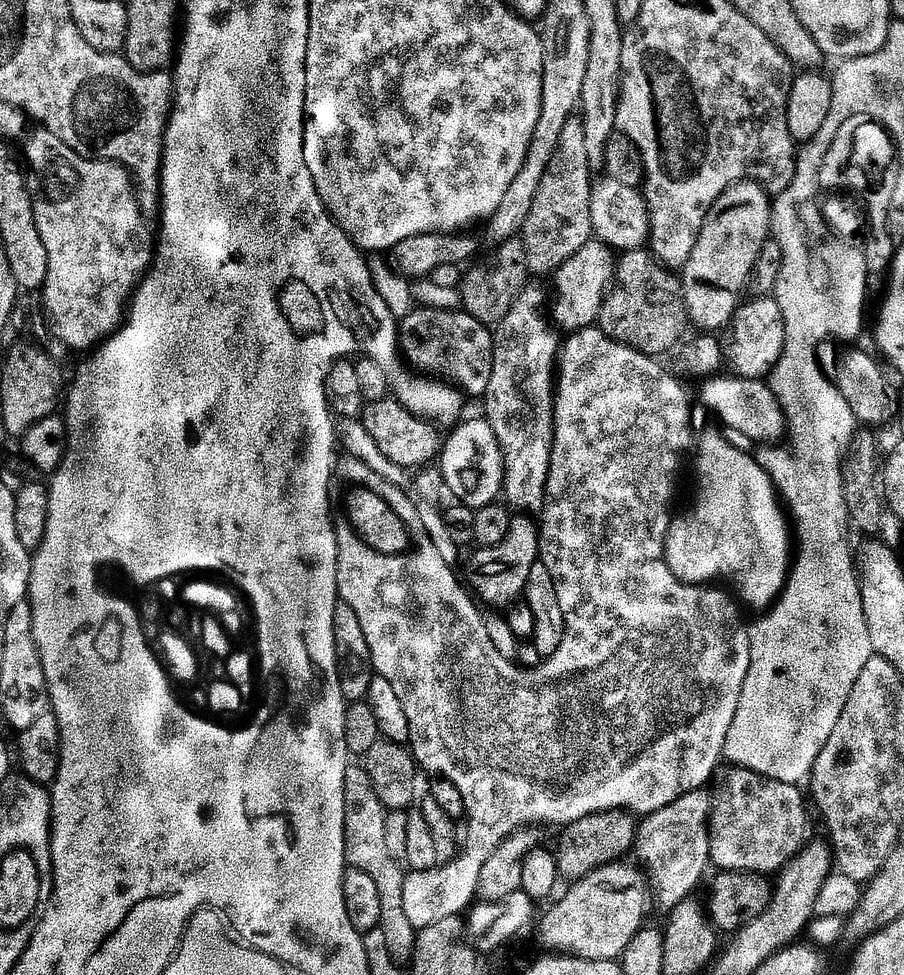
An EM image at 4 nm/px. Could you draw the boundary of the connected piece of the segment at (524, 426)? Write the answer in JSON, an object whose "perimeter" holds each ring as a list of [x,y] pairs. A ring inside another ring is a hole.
{"perimeter":[[[526,288],[515,298],[502,322],[498,326],[495,325],[492,365],[484,384],[486,390],[482,414],[494,431],[505,464],[503,497],[505,502],[507,500],[516,508],[514,510],[520,512],[525,508],[539,508],[539,510],[542,508],[550,453],[550,430],[553,419],[547,401],[547,375],[560,352],[556,350],[558,342],[544,318],[541,308],[543,302],[544,296],[538,289]],[[516,324],[524,328],[524,348],[520,348],[520,352],[516,352]]]}

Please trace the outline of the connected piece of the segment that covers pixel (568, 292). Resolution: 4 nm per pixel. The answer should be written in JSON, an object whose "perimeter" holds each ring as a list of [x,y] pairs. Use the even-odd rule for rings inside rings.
{"perimeter":[[[595,238],[587,239],[574,251],[568,262],[556,270],[556,302],[558,322],[566,332],[575,334],[591,329],[600,317],[606,295],[611,289],[611,259],[613,250]]]}

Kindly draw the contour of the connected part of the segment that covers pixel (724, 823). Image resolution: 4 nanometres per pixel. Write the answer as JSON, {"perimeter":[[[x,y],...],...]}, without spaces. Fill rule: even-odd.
{"perimeter":[[[732,766],[727,770],[726,803],[719,809],[718,836],[709,842],[709,863],[720,872],[777,875],[812,840],[805,795],[797,786],[778,782],[746,768]],[[784,830],[784,834],[766,835],[766,831]]]}

